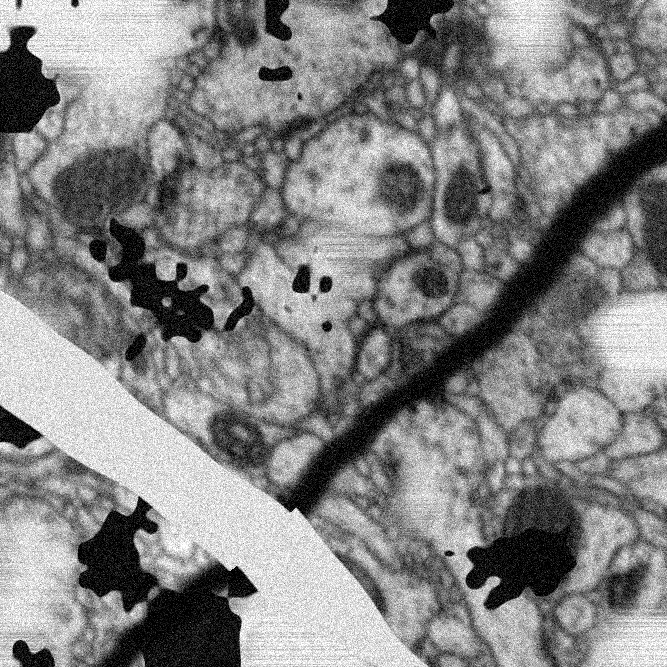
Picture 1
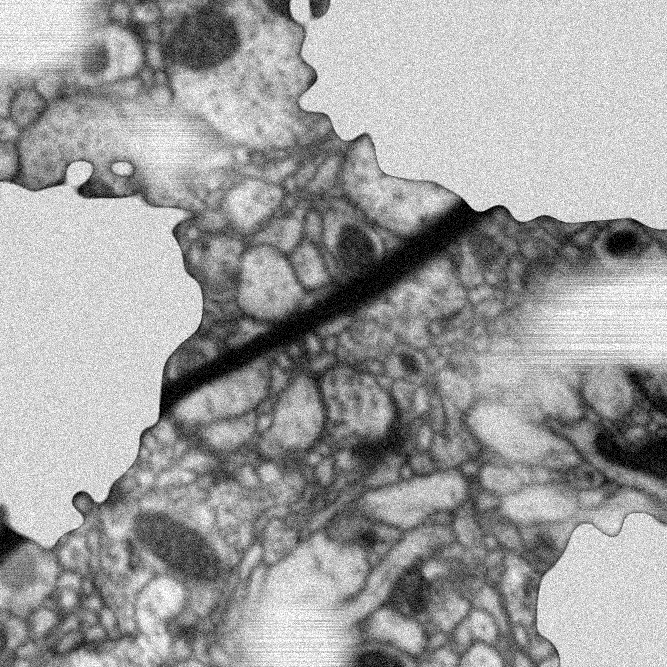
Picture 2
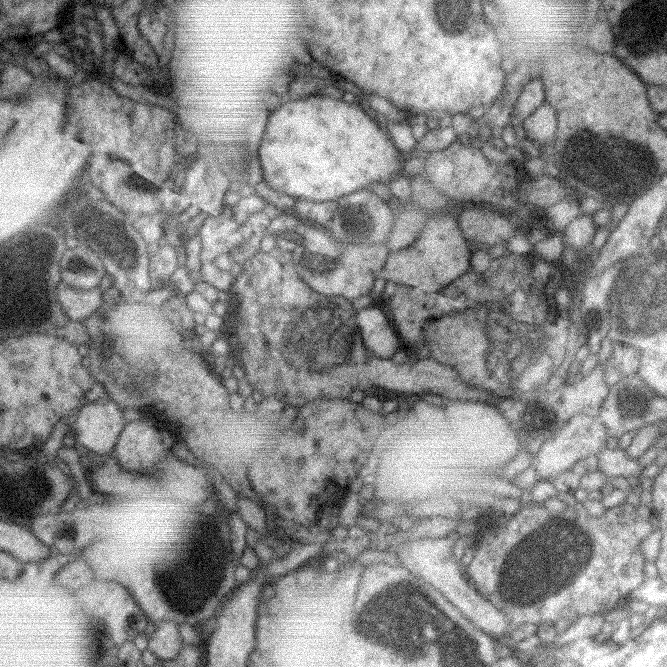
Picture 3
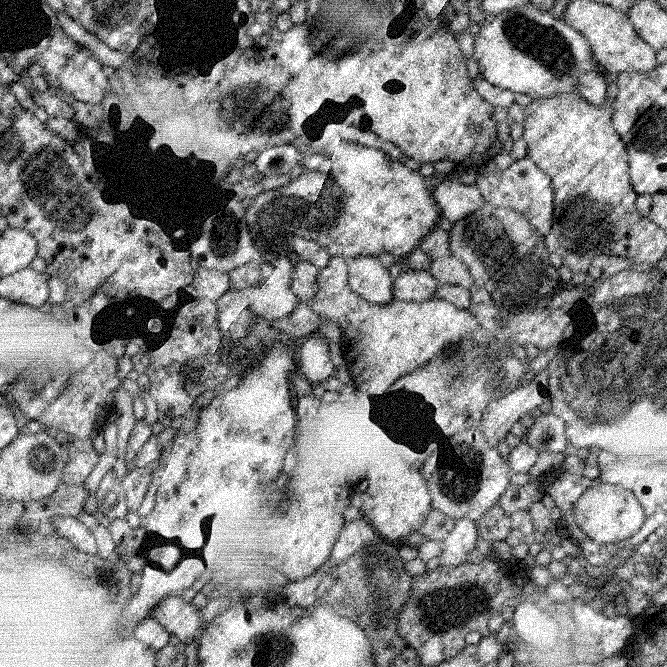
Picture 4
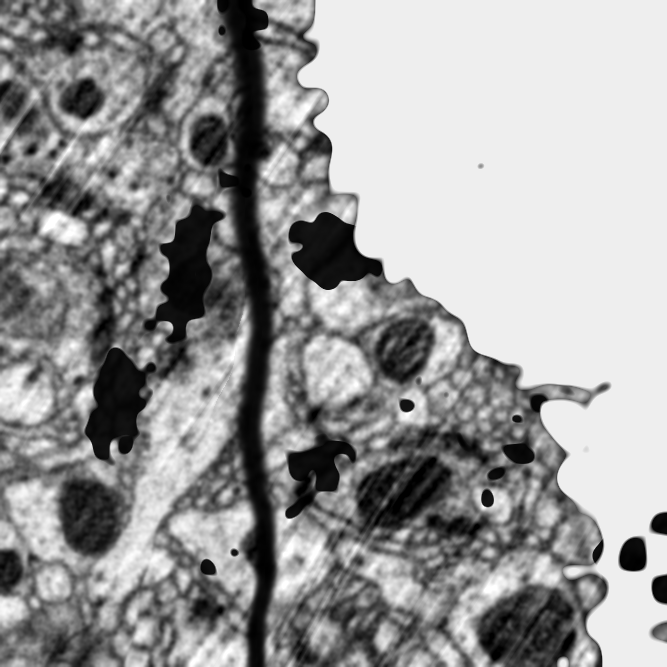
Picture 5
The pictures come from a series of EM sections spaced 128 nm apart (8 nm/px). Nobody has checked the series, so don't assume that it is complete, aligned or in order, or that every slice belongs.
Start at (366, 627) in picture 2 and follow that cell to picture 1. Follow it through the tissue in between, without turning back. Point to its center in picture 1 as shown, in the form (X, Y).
(446, 634)

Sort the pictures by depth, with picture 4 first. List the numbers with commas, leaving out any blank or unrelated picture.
4, 5, 1, 3, 2

